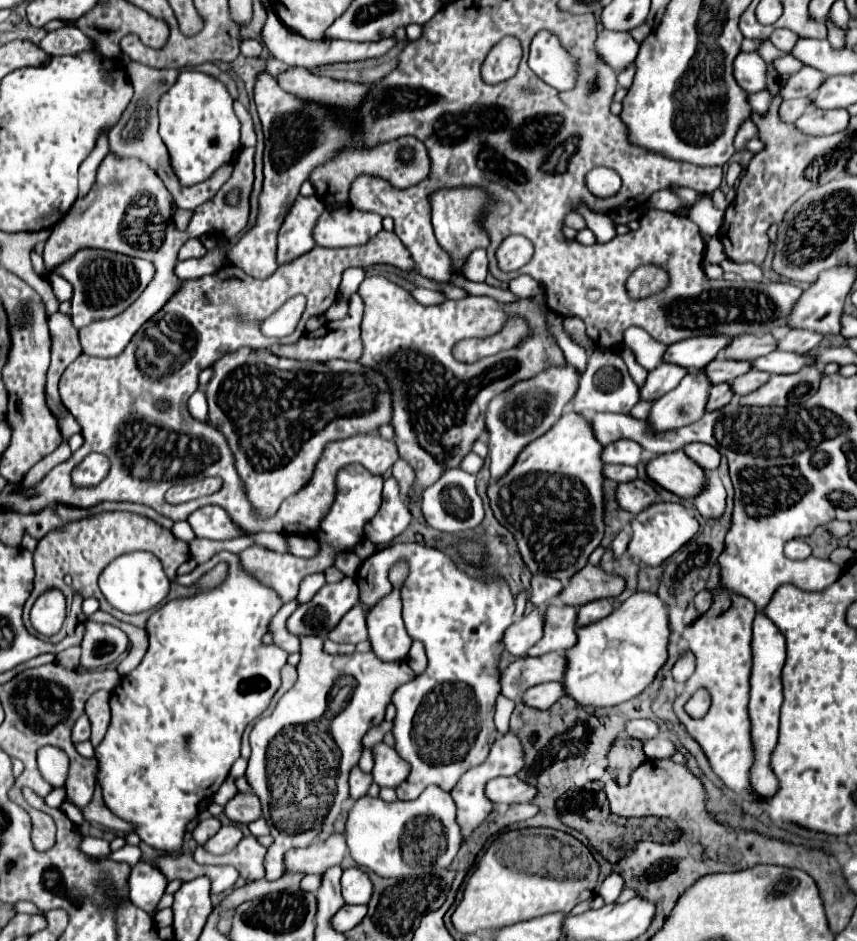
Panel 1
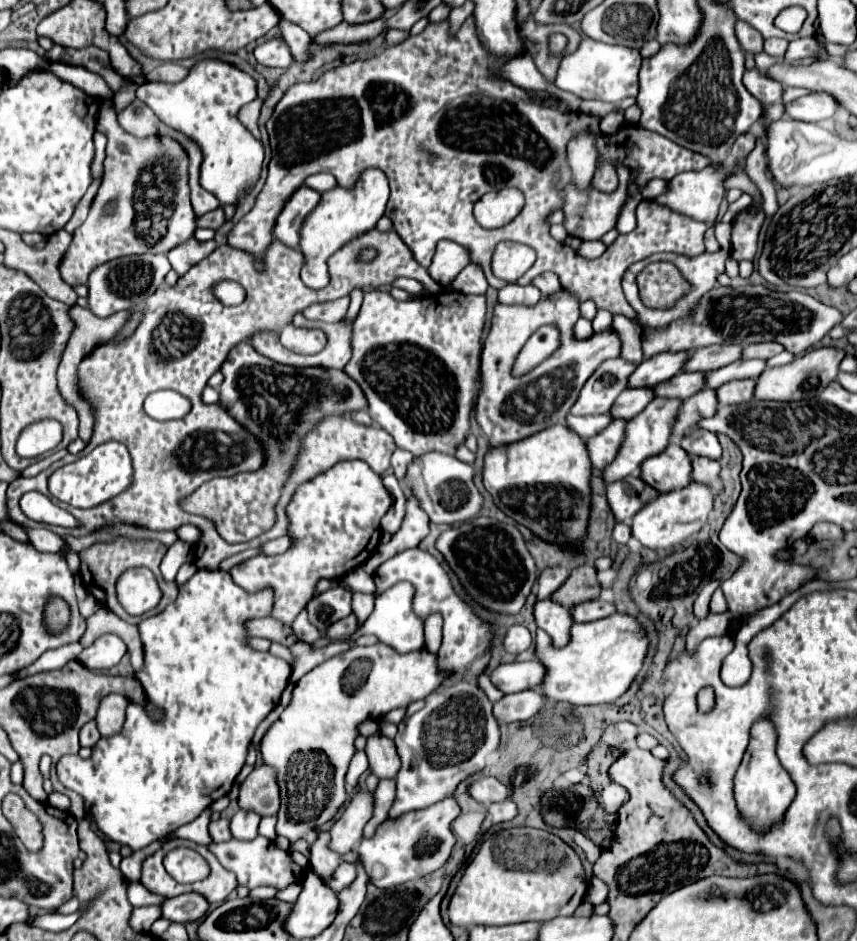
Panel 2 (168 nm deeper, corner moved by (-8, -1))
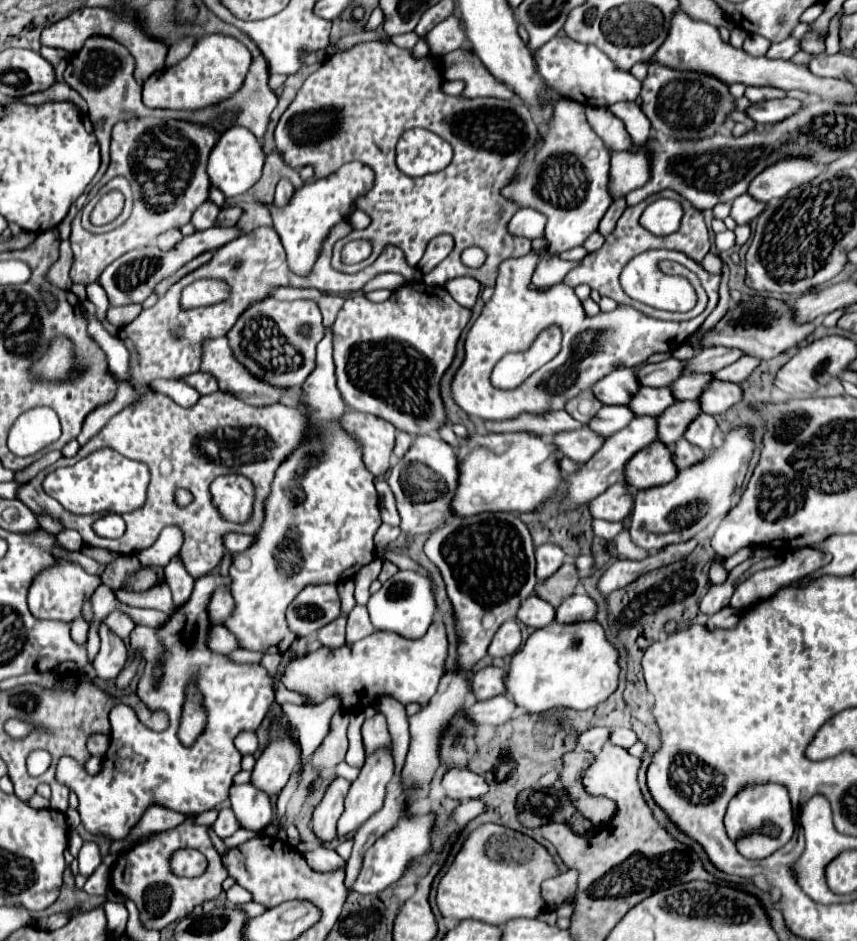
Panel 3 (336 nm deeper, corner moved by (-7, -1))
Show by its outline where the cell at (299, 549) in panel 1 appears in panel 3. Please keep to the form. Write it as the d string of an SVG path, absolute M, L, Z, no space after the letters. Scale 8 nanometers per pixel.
M231 532L225 536L225 546L229 552L245 552L249 550L253 544L255 544L255 536L247 536L247 534L237 534L237 532Z

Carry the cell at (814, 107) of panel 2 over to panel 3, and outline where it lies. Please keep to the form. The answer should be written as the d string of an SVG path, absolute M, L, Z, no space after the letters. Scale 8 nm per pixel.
M781 98L781 100L765 100L759 104L753 104L747 114L757 122L757 124L777 124L783 122L785 118L793 116L797 110L801 110L801 100L793 98Z

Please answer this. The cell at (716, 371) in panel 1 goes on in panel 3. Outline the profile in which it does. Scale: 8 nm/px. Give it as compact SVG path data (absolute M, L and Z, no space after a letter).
M643 386L635 394L635 398L629 402L629 408L633 408L635 416L659 416L673 402L675 402L675 398L673 398L673 392L669 386L665 386L665 388Z

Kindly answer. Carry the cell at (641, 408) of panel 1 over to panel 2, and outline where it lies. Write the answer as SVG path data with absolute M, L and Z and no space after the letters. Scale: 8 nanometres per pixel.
M614 420L610 426L606 426L602 432L598 432L592 438L586 438L586 448L588 448L588 456L594 468L602 470L602 466L606 466L608 462L614 460L614 454L618 452L618 446L622 446L622 438L624 438L624 420Z

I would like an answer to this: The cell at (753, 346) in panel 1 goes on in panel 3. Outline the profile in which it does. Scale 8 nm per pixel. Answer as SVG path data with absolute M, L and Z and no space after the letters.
M669 358L669 360L663 360L659 364L645 364L645 366L641 366L637 370L637 376L639 376L641 386L671 386L683 372L685 372L685 362L677 362L677 358Z

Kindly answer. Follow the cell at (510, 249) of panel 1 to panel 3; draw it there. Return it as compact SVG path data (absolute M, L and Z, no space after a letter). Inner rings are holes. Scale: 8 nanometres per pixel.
M537 250L527 256L507 258L505 262L501 262L495 294L485 304L481 316L475 320L465 340L465 362L453 380L455 402L469 416L493 422L511 420L521 414L545 414L561 410L573 396L577 396L585 388L591 388L605 374L617 368L639 366L655 352L669 352L675 346L681 346L715 310L719 300L721 276L709 274L699 262L677 250L661 250L659 260L675 260L687 266L699 278L705 278L705 292L709 296L709 302L703 314L687 322L663 322L657 318L649 318L631 306L617 306L613 312L599 312L597 316L587 318L581 300L575 296L571 286L561 282L545 292L529 288L531 274L535 270L535 264L539 262ZM547 324L559 324L563 330L563 348L555 356L555 360L533 372L529 376L529 382L523 382L515 390L493 388L489 382L489 366L495 366L509 352L529 348L529 342Z

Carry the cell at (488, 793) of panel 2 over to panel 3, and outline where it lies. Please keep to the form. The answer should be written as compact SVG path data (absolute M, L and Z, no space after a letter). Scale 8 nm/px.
M449 770L445 772L441 786L445 788L447 796L453 800L471 800L471 798L481 798L489 792L489 784L485 778L471 770Z

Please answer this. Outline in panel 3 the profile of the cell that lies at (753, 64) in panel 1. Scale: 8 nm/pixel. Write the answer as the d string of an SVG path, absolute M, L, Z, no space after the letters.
M747 86L745 90L745 96L757 104L757 102L763 102L763 100L773 100L773 98L785 98L785 92L783 90L777 90L777 88L757 88L757 86Z

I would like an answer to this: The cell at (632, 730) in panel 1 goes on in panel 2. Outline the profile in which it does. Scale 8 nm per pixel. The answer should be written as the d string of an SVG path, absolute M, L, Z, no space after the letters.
M616 722L616 724L610 724L600 742L608 744L608 746L634 746L634 738L636 738L636 726L630 724L630 722Z

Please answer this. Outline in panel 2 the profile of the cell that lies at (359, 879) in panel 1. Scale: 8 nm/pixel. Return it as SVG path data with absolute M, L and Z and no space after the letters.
M340 862L340 866L334 870L334 874L326 880L326 886L332 888L334 892L338 892L338 890L350 886L350 882L354 880L354 874L356 874L354 864L350 864L350 862Z

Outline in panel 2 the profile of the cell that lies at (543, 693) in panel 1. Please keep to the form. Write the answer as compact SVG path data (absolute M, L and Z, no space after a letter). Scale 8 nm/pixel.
M524 690L518 694L508 694L492 704L492 712L498 724L520 722L532 718L544 704L544 698L538 690Z

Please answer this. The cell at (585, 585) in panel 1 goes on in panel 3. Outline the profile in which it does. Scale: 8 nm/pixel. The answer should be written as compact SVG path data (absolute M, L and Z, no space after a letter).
M565 562L561 570L557 570L557 574L553 574L543 584L539 584L537 596L557 608L565 598L575 594L577 584L579 584L577 566L573 562Z

